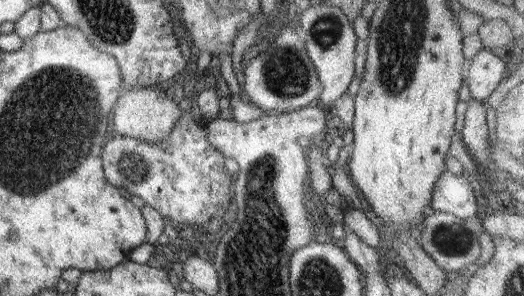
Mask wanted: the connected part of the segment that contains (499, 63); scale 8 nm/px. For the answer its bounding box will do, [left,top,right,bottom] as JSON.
[463,49,505,101]

